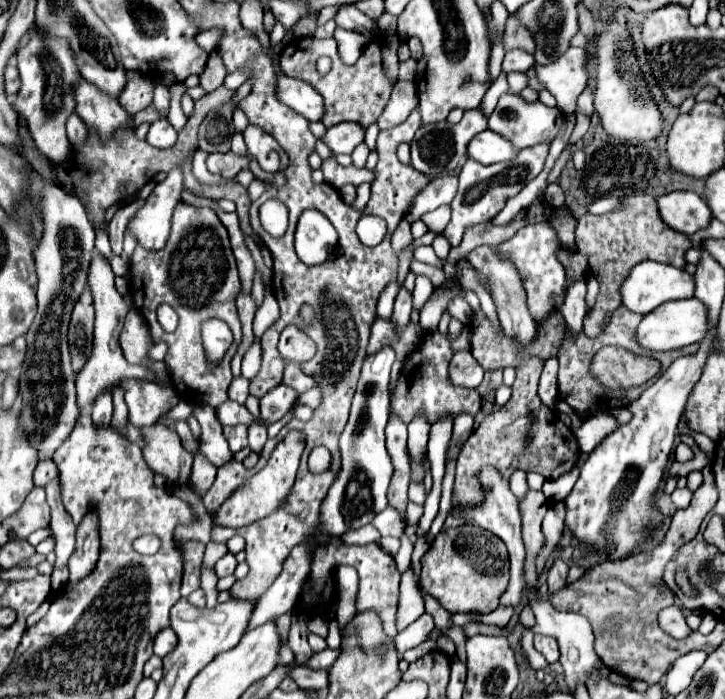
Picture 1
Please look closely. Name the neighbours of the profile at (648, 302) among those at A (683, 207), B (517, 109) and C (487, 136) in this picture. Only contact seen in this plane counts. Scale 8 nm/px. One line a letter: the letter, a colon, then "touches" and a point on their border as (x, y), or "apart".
A: apart
B: apart
C: apart

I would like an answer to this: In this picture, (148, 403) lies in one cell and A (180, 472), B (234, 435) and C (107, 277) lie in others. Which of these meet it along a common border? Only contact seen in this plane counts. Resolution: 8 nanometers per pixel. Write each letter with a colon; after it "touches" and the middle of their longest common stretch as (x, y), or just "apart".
A: touches (149, 426)
B: apart
C: touches (140, 379)

